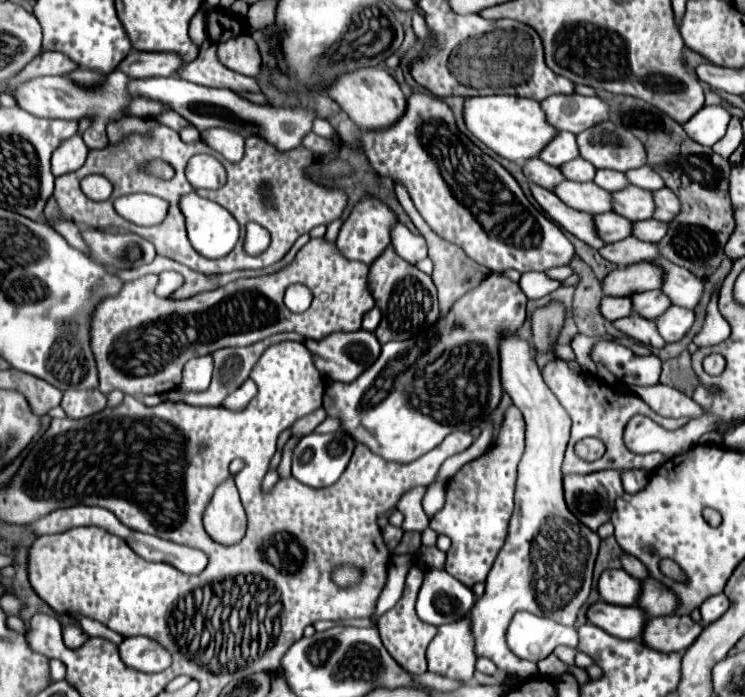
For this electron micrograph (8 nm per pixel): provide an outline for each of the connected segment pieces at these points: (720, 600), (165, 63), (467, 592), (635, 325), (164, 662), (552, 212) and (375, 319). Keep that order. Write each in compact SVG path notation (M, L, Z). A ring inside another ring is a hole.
M715 594L707 598L699 608L703 624L711 624L719 620L729 610L729 598L725 594Z
M131 50L119 68L131 78L147 76L177 76L183 68L183 58L175 52L139 52Z
M431 568L425 574L417 598L417 616L433 626L451 624L467 618L475 604L471 588L449 576L445 570Z
M639 314L627 316L627 318L617 320L613 324L621 332L625 332L627 336L639 340L645 346L651 346L651 348L663 348L663 346L667 346L667 342L663 340L663 336L659 336L659 330L655 328L655 322L647 320L647 318L641 318Z
M131 636L119 644L121 660L143 672L161 672L171 664L171 654L147 636Z
M531 184L531 192L535 196L535 200L539 202L539 206L549 214L549 218L563 226L567 232L571 232L573 236L577 236L581 242L589 244L591 248L603 248L603 240L599 240L599 234L595 232L595 222L593 216L587 212L579 212L575 208L569 208L567 204L563 204L553 192L539 188L537 184Z
M375 306L375 308L371 310L371 314L363 318L363 328L365 328L365 330L371 330L371 332L373 332L373 330L379 326L379 322L381 322L381 310Z

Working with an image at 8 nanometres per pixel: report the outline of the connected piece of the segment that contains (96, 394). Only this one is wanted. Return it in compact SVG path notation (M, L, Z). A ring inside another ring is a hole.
M97 388L93 390L67 390L61 400L61 408L69 418L87 418L105 408L105 394Z

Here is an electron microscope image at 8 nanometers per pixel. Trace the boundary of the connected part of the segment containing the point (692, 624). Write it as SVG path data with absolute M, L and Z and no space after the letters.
M659 616L651 618L643 632L643 642L649 648L663 652L685 652L703 632L703 624L691 616Z

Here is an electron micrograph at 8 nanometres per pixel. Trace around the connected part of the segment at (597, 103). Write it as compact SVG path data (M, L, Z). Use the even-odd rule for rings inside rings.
M557 94L549 96L541 102L547 120L559 128L573 134L579 134L599 122L609 120L611 108L605 100L597 96L581 96L581 94Z

